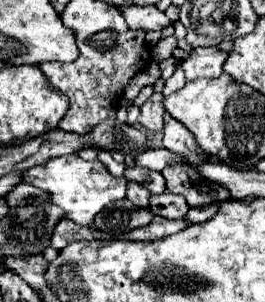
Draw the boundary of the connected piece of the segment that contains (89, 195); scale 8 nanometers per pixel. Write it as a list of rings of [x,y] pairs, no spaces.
[[[75,154],[51,158],[45,164],[33,166],[23,172],[23,180],[31,182],[33,186],[39,186],[41,190],[47,190],[51,194],[51,202],[55,202],[57,206],[61,206],[67,212],[65,218],[69,218],[81,226],[91,226],[95,214],[99,214],[107,204],[123,200],[125,184],[127,184],[125,178],[111,176],[99,160],[85,162]]]

